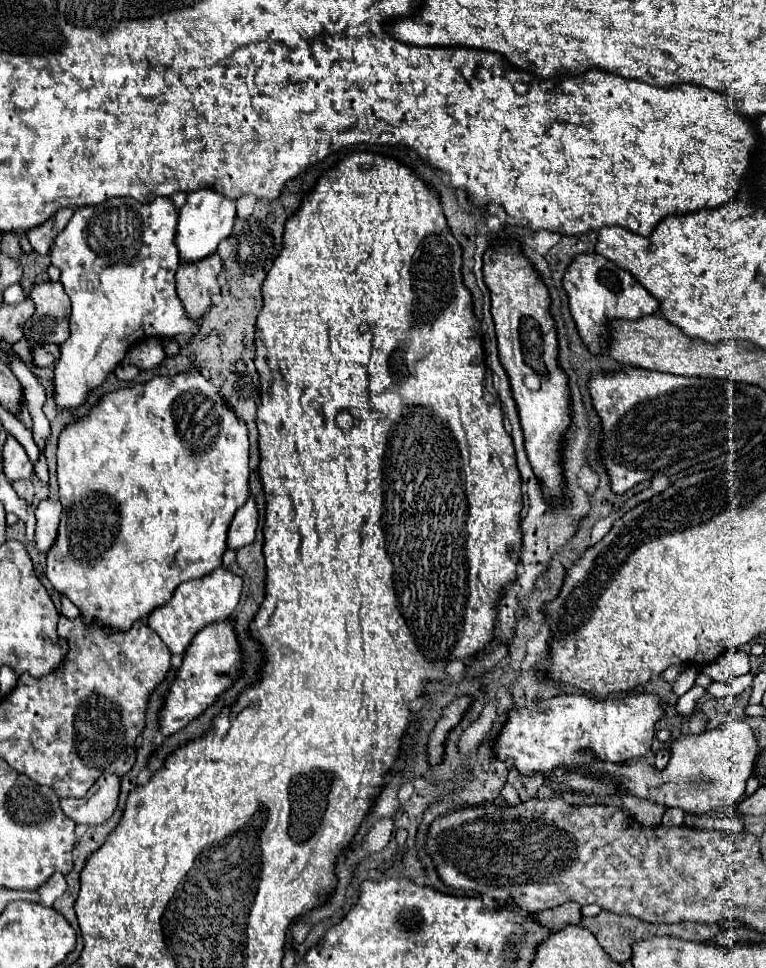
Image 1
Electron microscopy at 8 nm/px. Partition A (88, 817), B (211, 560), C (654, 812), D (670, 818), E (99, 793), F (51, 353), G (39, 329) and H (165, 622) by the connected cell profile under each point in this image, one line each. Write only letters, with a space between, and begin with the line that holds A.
A E
B
C
D
F
G
H

